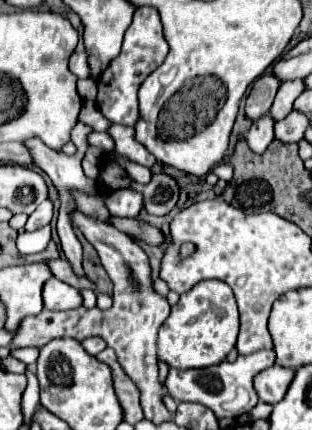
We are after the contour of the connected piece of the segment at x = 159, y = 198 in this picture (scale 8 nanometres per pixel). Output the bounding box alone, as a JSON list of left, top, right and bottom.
[130,174,178,216]

